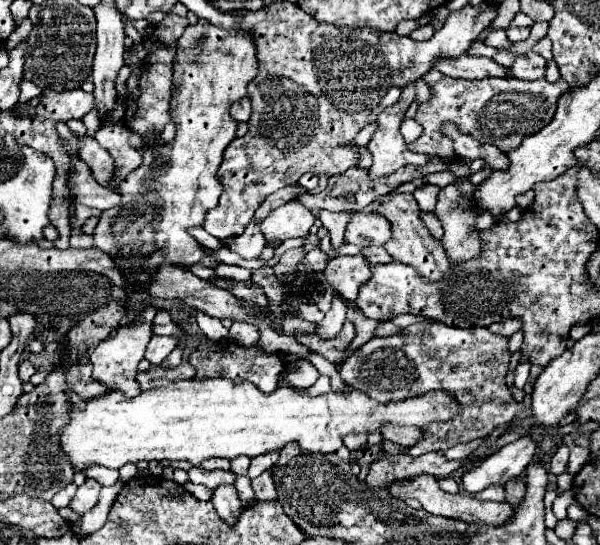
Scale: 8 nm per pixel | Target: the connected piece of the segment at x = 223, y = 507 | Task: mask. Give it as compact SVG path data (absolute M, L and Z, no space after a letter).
M219 486L215 488L213 494L213 506L217 510L217 514L221 516L221 520L229 526L233 526L237 522L237 518L241 516L241 512L245 510L245 506L241 504L235 486Z

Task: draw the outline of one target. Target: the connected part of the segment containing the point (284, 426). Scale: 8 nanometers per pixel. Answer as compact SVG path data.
M209 378L209 380L177 380L167 386L145 390L135 398L125 396L115 390L109 394L93 396L85 400L85 410L71 408L69 422L59 430L59 444L63 454L71 460L75 472L87 470L95 464L119 470L123 464L137 464L141 460L189 460L193 466L201 466L207 458L229 458L233 460L239 454L255 458L269 450L283 448L285 444L297 440L305 452L337 452L343 446L343 436L349 432L375 432L383 424L395 426L417 426L425 428L433 420L449 420L457 410L457 404L445 396L445 392L431 392L413 400L403 400L401 404L377 404L369 400L363 392L349 390L345 394L329 392L323 396L299 394L297 388L277 388L271 394L263 394L259 388L247 382L231 382L227 378Z

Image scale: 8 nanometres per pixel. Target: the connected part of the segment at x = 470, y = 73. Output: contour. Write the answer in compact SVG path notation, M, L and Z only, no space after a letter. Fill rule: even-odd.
M461 54L457 58L439 56L433 64L441 74L451 78L465 78L465 80L481 80L489 76L507 76L507 68L499 66L491 58Z

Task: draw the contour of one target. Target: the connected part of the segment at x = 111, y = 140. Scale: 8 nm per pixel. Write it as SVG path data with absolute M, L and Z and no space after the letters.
M127 124L105 125L95 133L95 139L115 160L115 176L117 180L125 178L125 174L133 172L141 164L141 152L129 144L131 128Z

